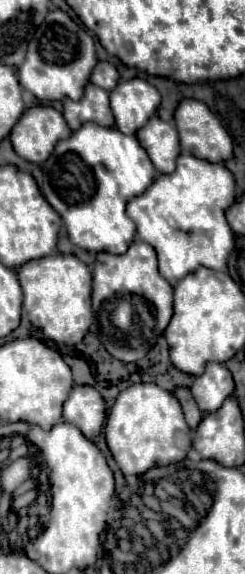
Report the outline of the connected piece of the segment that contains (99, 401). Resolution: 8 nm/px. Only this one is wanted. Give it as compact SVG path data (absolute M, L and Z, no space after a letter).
M73 386L63 404L63 420L75 424L85 438L95 440L105 422L105 402L93 386Z

